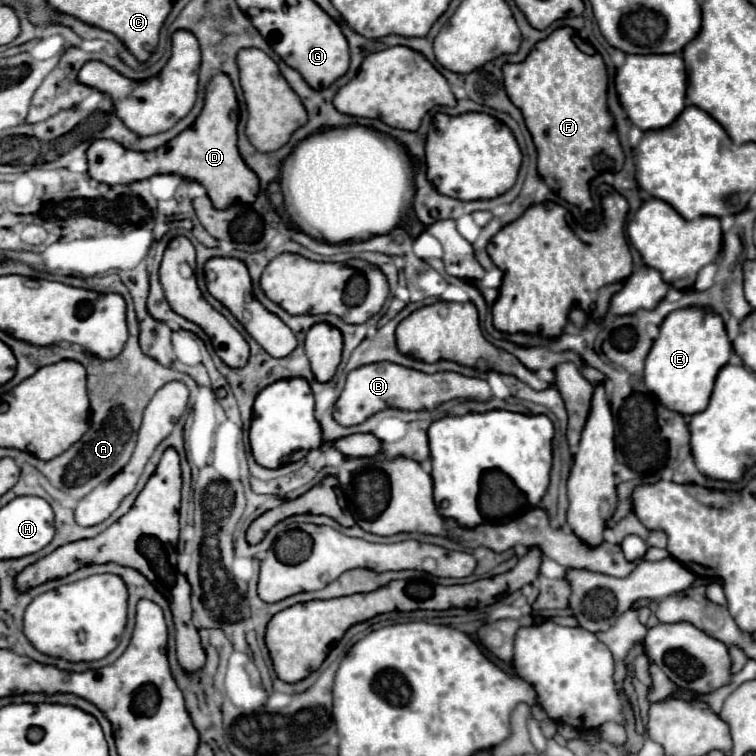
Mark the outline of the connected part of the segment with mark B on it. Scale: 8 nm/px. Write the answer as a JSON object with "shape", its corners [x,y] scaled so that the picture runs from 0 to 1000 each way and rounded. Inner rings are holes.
{"shape":[[[489,480],[484,485],[474,485],[460,493],[452,522],[447,525],[442,538],[442,554],[450,562],[476,562],[487,552],[492,552],[495,546],[511,538],[524,538],[537,544],[574,541],[582,533],[595,530],[601,525],[643,530],[651,525],[651,517],[640,501],[614,499],[598,491],[582,491],[582,493],[566,496],[558,491],[548,491],[542,485],[532,485],[526,480]]]}

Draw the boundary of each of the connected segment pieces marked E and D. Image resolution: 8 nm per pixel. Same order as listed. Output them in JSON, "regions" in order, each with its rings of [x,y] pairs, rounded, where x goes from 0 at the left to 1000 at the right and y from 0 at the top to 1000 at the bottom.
{"regions":[[[[931,409],[889,411],[873,430],[873,446],[865,451],[852,485],[852,507],[870,530],[899,549],[918,549],[934,541],[950,491],[963,480],[968,456],[950,417]]],[[[286,99],[278,104],[272,115],[270,144],[253,168],[241,173],[241,179],[230,181],[220,194],[209,200],[172,200],[148,184],[127,184],[116,194],[116,229],[132,242],[156,245],[175,242],[185,237],[196,237],[209,229],[235,229],[246,237],[257,237],[267,242],[275,253],[286,276],[299,276],[310,266],[333,269],[339,255],[344,253],[344,239],[331,221],[325,221],[323,210],[315,202],[315,157],[310,155],[310,144],[315,142],[312,120],[302,99]]]]}

